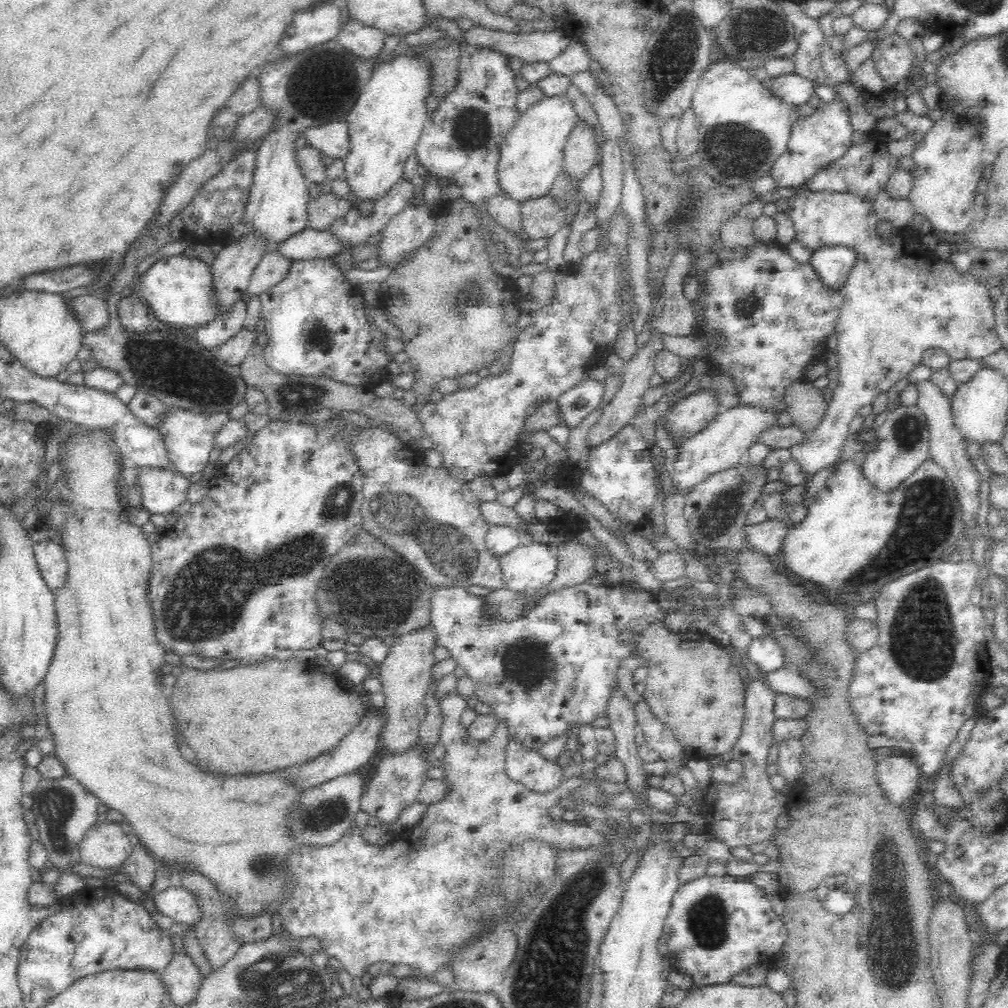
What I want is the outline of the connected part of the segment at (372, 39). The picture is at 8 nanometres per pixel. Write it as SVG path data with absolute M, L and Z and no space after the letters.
M348 20L333 38L354 56L365 60L379 58L386 44L386 34L377 28Z

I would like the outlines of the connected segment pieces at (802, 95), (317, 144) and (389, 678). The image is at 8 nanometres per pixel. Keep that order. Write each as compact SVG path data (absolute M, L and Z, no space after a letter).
M794 72L781 74L777 77L768 75L763 80L764 86L774 96L781 98L784 103L790 106L800 106L808 102L816 86L813 81Z
M332 121L305 126L301 130L301 141L331 158L344 158L349 149L347 124L345 121Z
M426 624L422 630L399 635L393 640L386 660L378 666L381 692L385 696L385 709L388 716L387 726L383 731L384 754L402 755L417 746L421 724L417 711L423 705L426 685L431 678L431 669L436 662L432 653L435 646L434 632L431 630L431 626Z

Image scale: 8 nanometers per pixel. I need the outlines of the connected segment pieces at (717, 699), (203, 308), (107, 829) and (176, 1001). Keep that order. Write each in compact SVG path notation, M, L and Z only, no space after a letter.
M658 619L648 623L638 634L635 653L647 662L648 673L642 683L647 704L656 717L670 728L678 745L685 750L685 756L688 759L704 759L728 754L742 735L748 686L740 670L732 664L727 647L717 644L704 631L674 631Z
M177 255L152 261L144 274L137 278L141 301L148 304L158 320L176 326L202 326L213 319L212 283L210 267L198 258Z
M98 817L79 845L82 862L99 869L118 868L132 852L129 830L119 822Z
M173 952L171 961L159 974L164 991L176 1007L191 1003L196 990L200 988L202 974L190 956L183 952Z

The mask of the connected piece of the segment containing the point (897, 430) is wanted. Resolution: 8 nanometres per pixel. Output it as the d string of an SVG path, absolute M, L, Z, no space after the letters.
M899 404L887 414L884 423L876 429L873 442L868 445L864 462L861 466L862 476L869 486L877 492L894 492L902 486L906 478L914 474L926 460L932 458L930 453L930 427L926 417L918 406Z

